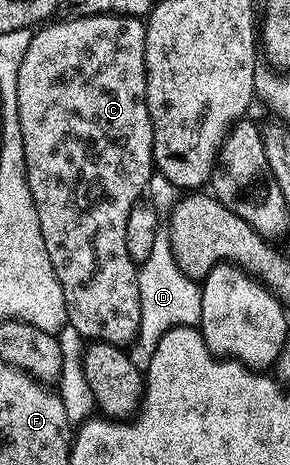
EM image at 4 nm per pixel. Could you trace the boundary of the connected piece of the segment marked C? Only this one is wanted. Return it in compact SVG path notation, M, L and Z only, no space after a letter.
M75 16L73 18L65 18L59 24L55 22L46 22L41 25L31 35L28 42L28 50L24 54L24 58L20 62L20 70L16 74L16 106L18 107L18 121L20 122L20 134L24 142L24 162L26 163L26 177L28 178L28 186L32 190L32 202L36 202L36 214L40 214L40 234L44 234L44 250L48 250L48 262L52 262L52 270L56 270L56 278L60 282L60 290L64 290L64 302L66 303L66 319L68 324L75 327L87 341L101 342L103 344L117 344L119 346L129 346L138 338L140 330L140 290L138 289L138 268L130 254L130 245L128 243L128 229L131 227L130 211L134 209L138 196L147 191L150 187L150 178L155 175L154 166L154 143L152 142L152 122L148 114L148 106L146 105L146 51L144 50L144 42L146 41L146 25L139 17L136 16Z

